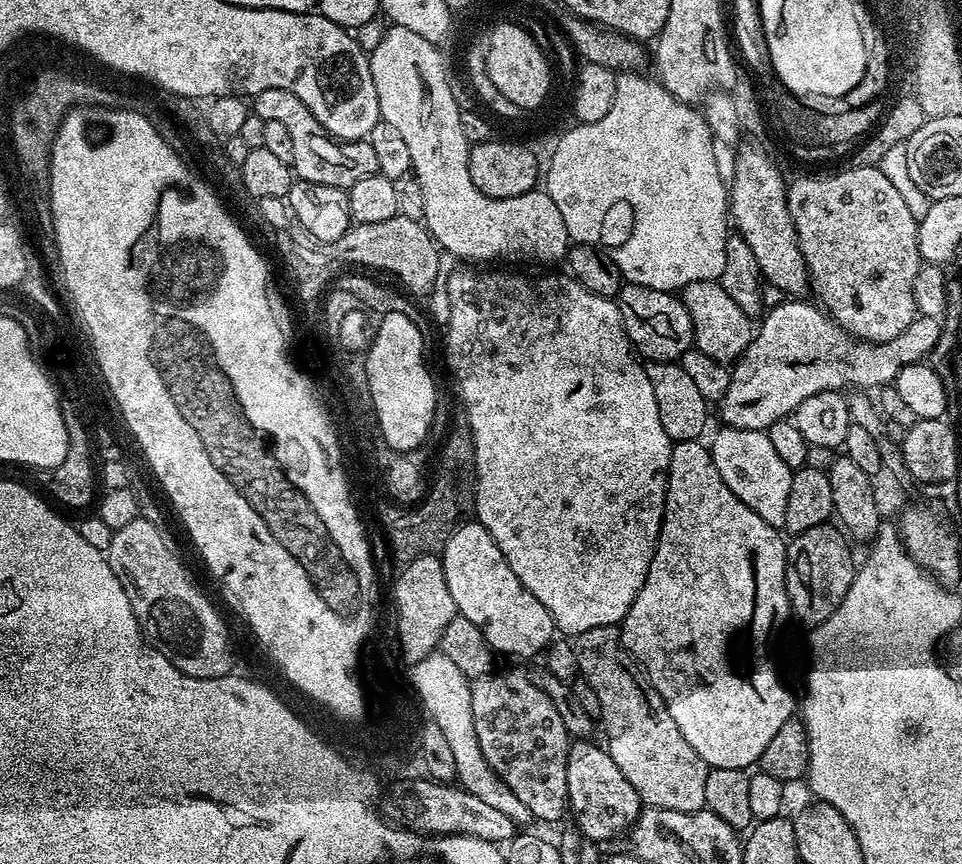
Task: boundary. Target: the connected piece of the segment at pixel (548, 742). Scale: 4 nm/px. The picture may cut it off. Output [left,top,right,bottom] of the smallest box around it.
[470,668,570,821]

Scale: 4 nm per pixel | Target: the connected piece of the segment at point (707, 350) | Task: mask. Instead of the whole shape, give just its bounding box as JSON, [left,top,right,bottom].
[679,280,754,365]

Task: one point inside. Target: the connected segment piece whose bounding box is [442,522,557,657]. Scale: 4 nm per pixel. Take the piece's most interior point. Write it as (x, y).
(485, 590)

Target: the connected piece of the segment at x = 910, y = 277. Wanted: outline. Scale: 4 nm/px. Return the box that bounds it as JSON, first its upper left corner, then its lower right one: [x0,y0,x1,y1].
[787,167,922,344]

